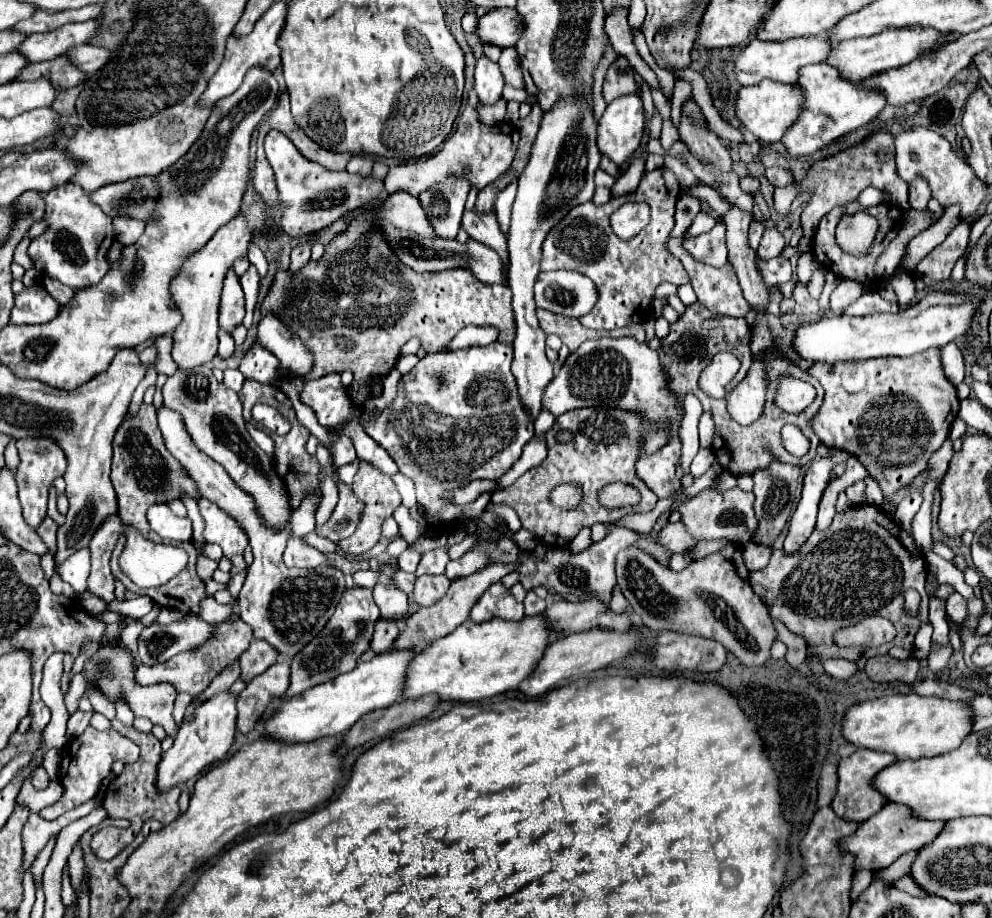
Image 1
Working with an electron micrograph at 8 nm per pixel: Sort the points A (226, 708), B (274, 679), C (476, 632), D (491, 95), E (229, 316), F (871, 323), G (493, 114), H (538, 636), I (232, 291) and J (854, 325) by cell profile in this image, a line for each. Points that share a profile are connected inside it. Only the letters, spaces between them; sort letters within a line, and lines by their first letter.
A
B
C H
D
E I
F J
G

